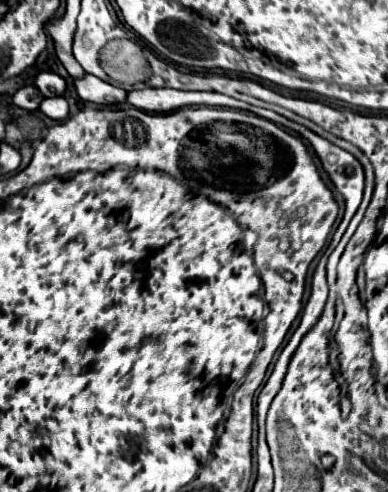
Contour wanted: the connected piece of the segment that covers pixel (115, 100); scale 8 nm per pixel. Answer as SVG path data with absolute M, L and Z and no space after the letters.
M85 75L83 79L75 79L75 89L83 101L91 101L97 105L121 105L125 103L127 95L125 89L105 83L95 75Z

